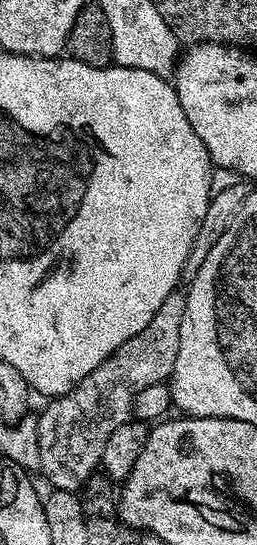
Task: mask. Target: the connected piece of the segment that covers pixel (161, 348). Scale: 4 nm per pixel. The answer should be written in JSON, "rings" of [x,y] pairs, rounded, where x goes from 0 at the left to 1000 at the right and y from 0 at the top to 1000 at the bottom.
{"rings":[[[693,530],[638,545],[638,560],[607,567],[607,582],[591,582],[529,618],[482,626],[451,648],[374,670],[374,677],[257,725],[198,730],[163,763],[144,763],[148,857],[179,870],[206,899],[315,903],[354,872],[385,862],[420,802],[436,802],[467,780],[510,774],[545,714],[658,697],[685,670],[685,648],[700,648],[700,596],[716,591],[720,558],[724,543]]]}

